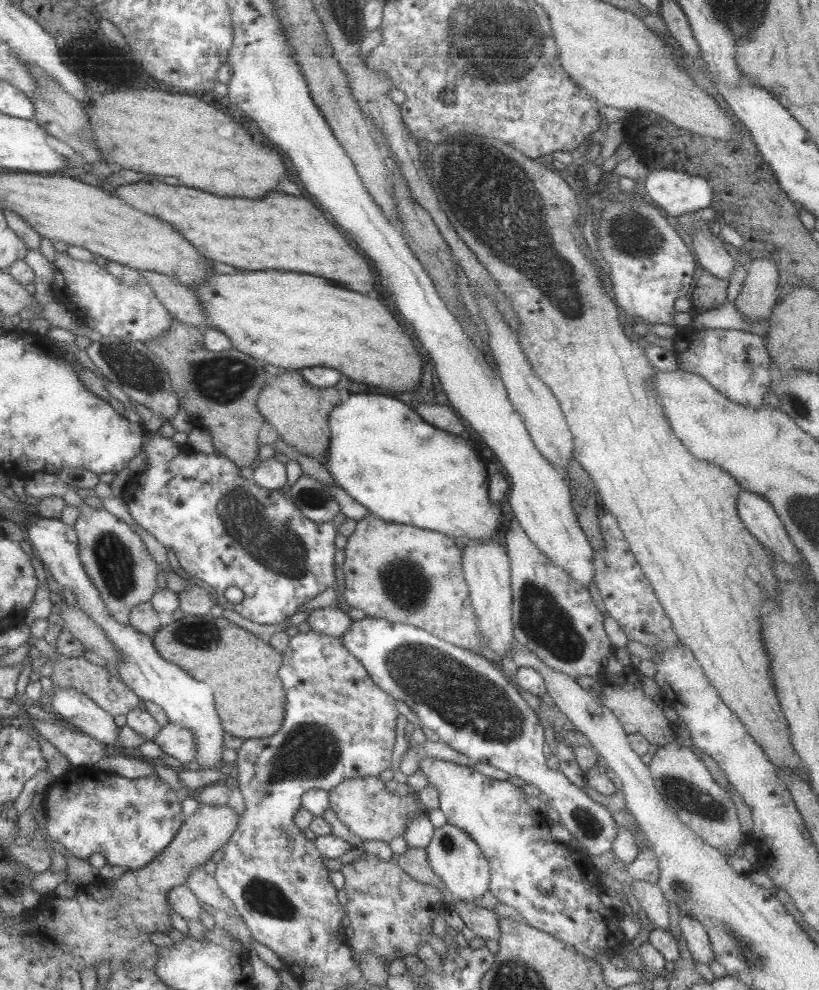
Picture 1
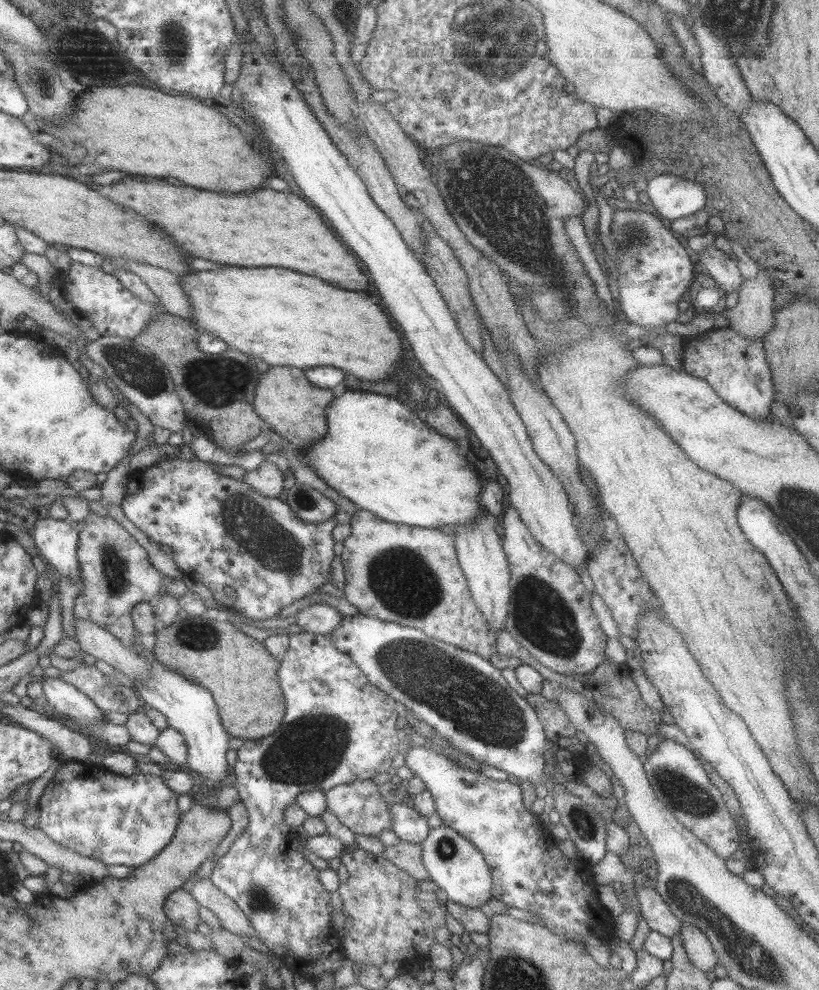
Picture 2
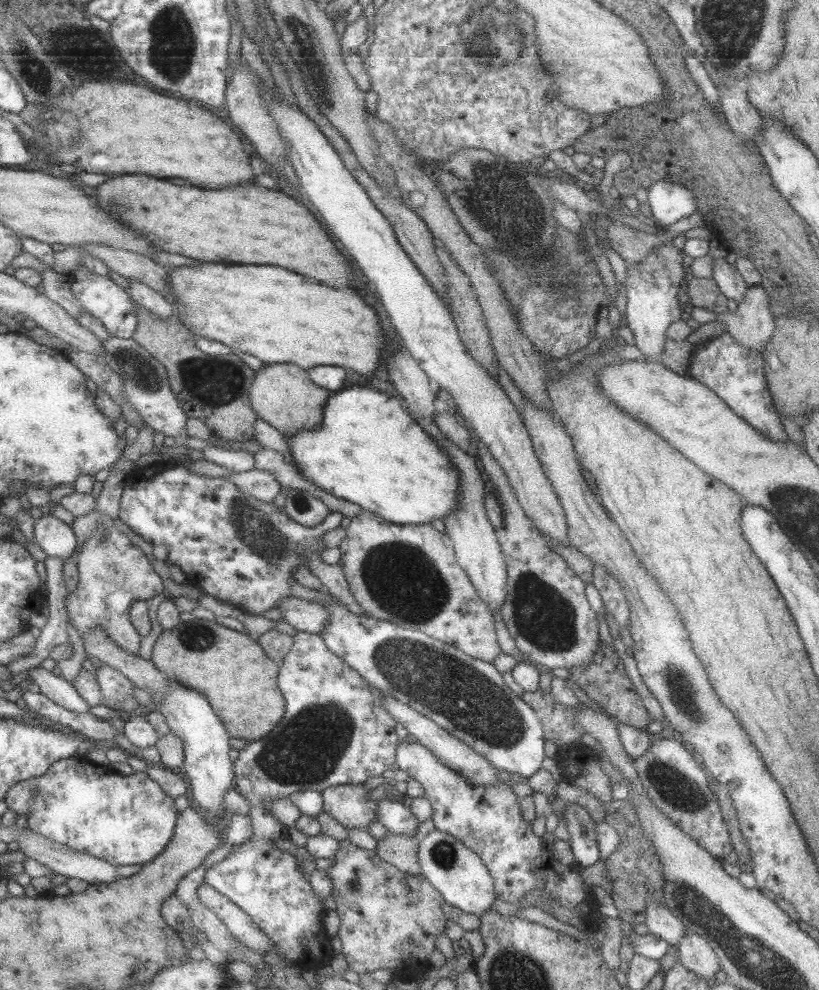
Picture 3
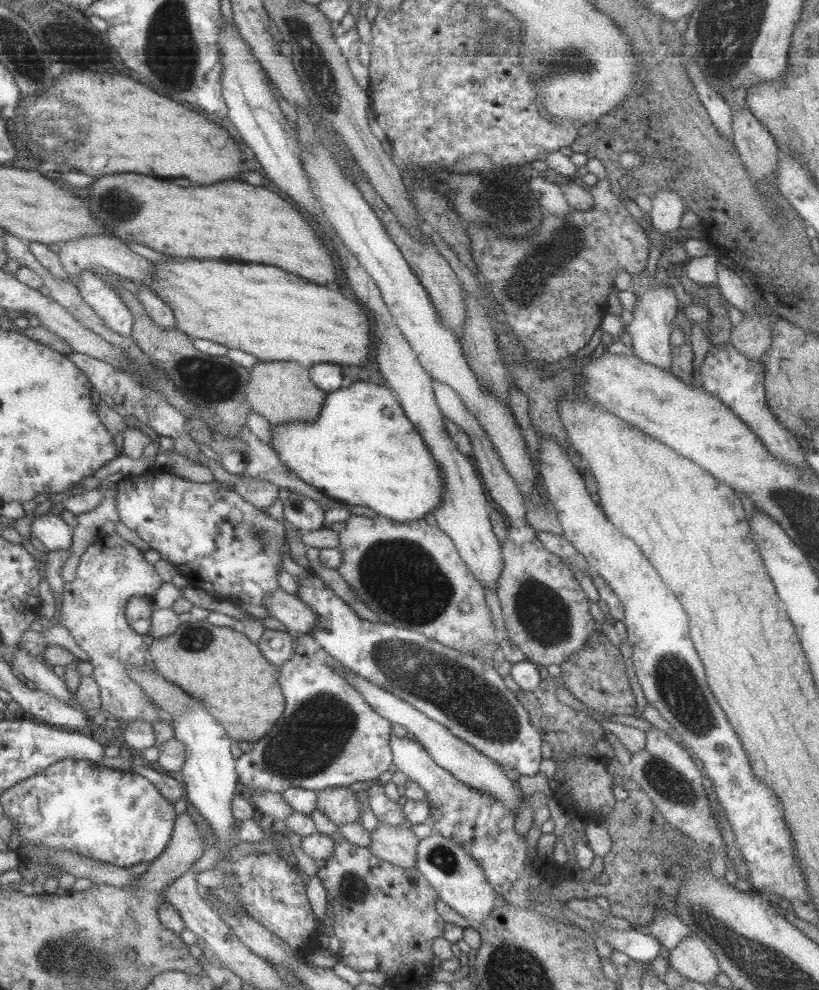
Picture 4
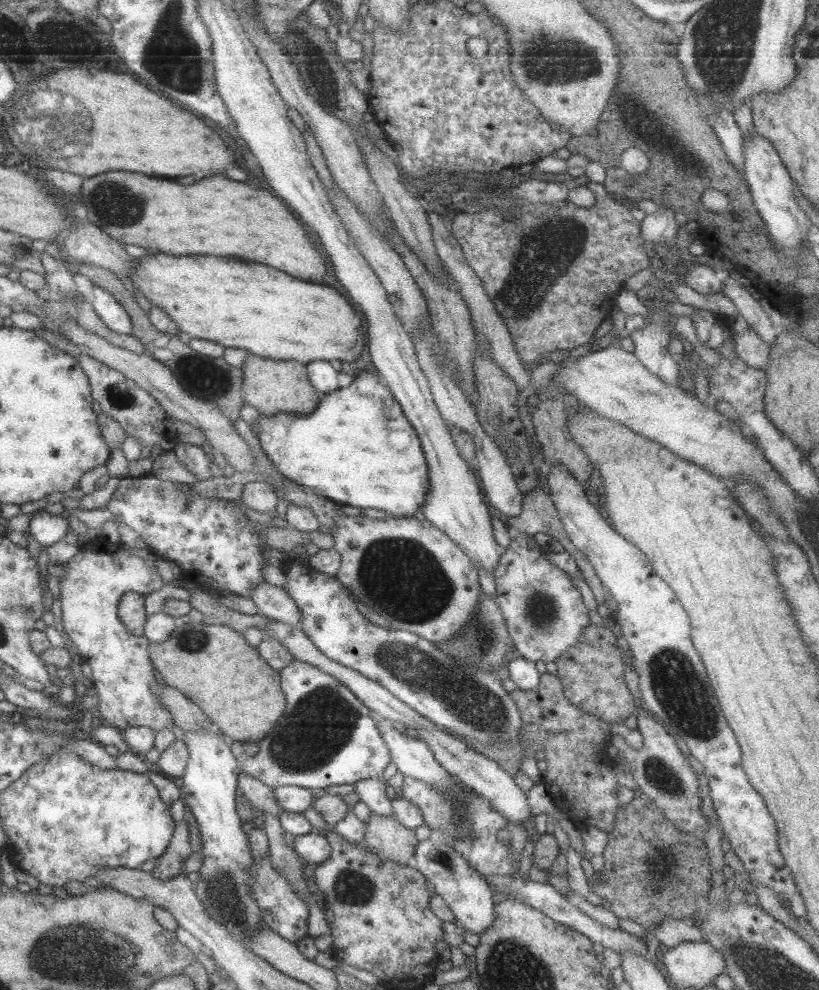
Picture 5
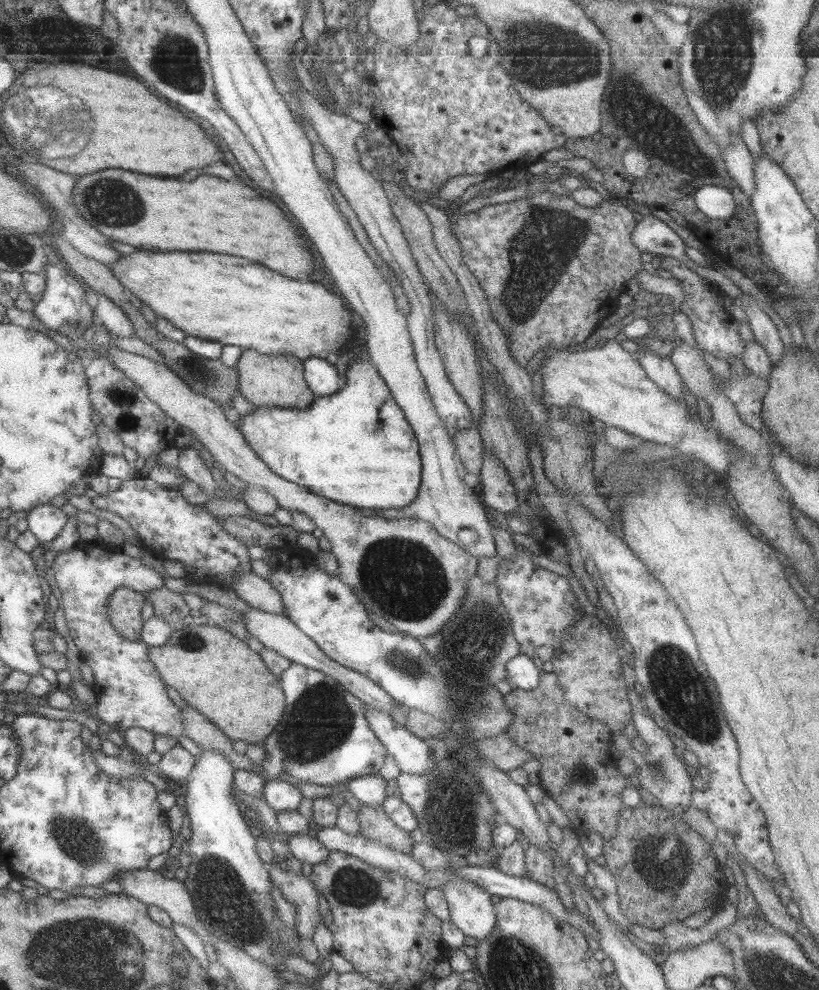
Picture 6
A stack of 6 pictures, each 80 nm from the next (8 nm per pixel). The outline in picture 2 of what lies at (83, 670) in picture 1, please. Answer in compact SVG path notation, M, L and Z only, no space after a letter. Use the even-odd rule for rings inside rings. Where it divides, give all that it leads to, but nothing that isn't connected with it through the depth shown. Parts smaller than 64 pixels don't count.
M82 661L72 671L60 673L58 678L86 694L101 711L122 712L127 715L135 712L141 702L131 688L106 684L104 675L94 665L84 665Z

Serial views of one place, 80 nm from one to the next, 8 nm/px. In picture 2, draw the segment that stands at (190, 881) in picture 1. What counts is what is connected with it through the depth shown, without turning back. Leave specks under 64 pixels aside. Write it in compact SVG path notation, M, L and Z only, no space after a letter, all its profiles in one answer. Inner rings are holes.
M198 878L197 882L190 885L189 893L198 906L208 908L217 916L222 929L238 937L255 939L255 932L247 917L225 893L215 888L208 878Z

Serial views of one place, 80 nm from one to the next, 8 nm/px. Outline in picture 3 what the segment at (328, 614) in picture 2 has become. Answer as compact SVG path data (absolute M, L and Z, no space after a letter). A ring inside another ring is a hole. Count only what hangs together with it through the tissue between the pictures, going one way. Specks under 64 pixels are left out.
M287 596L277 604L282 619L297 631L318 634L325 627L324 622L328 617L327 611L321 604L306 602L301 598Z

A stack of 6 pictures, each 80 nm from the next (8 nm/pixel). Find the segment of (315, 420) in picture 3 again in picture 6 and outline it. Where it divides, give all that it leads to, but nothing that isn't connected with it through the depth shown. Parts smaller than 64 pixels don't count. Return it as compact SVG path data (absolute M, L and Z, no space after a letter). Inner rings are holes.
M244 349L234 369L238 376L238 392L255 407L307 408L313 400L314 394L302 373L302 360L291 354L261 354Z

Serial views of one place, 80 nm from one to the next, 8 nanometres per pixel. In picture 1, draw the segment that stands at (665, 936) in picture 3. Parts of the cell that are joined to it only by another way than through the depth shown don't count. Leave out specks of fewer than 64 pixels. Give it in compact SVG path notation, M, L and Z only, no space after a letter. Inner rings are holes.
M633 880L630 889L654 929L669 931L669 903L659 887L644 880Z

